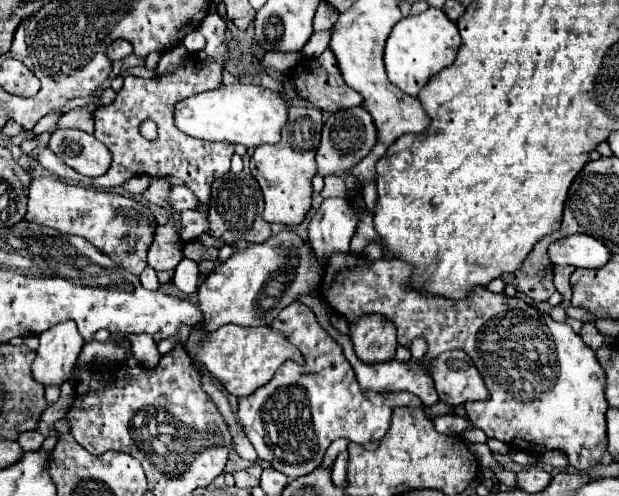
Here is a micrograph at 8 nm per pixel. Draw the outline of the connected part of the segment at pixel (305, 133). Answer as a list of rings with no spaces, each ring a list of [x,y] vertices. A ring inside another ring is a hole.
[[[289,107],[289,127],[283,127],[281,133],[281,141],[277,145],[261,145],[255,149],[253,157],[251,157],[251,173],[253,177],[259,181],[263,197],[265,197],[265,211],[263,217],[269,223],[281,223],[287,227],[299,225],[303,223],[305,215],[311,209],[313,203],[313,187],[311,187],[311,179],[317,173],[317,165],[315,165],[315,153],[321,141],[321,111],[319,109],[307,109],[307,107]]]

